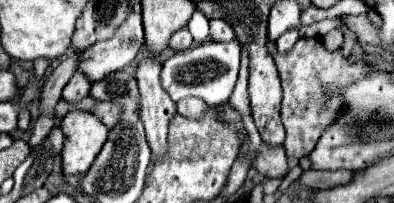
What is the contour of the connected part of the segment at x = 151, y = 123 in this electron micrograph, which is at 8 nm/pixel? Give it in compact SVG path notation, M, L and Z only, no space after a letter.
M152 56L144 58L136 68L136 80L140 88L140 120L146 128L146 138L154 160L166 152L168 120L176 114L176 104L162 88L160 70L160 62Z

